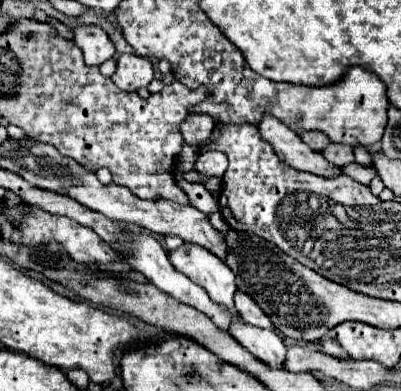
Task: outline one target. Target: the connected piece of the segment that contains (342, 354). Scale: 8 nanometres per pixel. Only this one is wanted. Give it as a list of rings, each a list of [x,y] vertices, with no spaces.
[[[319,340],[317,342],[319,344],[319,350],[321,352],[325,352],[325,354],[329,354],[329,356],[335,356],[335,358],[339,358],[339,360],[349,360],[349,356],[347,356],[347,352],[341,348],[341,344],[337,342],[337,340]]]

